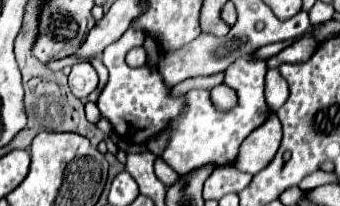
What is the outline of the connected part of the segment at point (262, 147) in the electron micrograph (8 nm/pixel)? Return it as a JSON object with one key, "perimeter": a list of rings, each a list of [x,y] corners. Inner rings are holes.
{"perimeter":[[[275,112],[269,114],[265,124],[255,128],[239,146],[239,154],[233,162],[237,170],[257,174],[275,156],[281,142],[281,122]]]}

